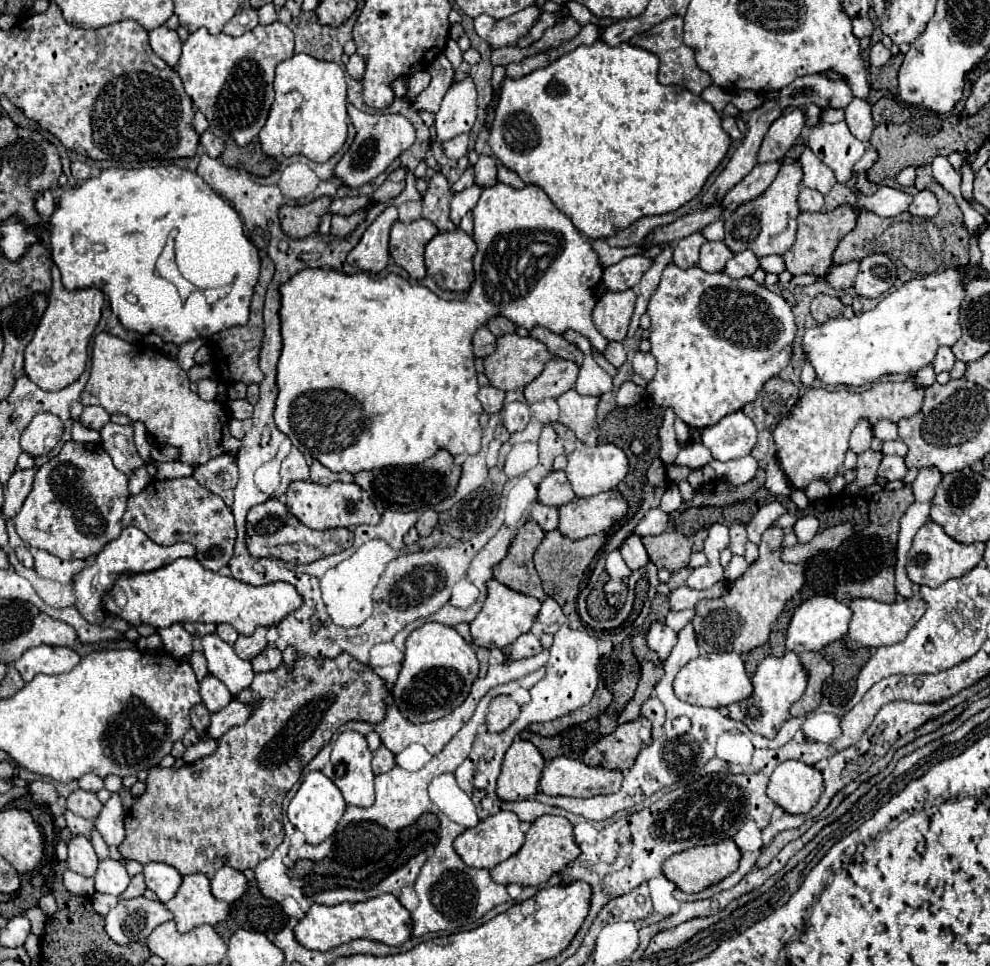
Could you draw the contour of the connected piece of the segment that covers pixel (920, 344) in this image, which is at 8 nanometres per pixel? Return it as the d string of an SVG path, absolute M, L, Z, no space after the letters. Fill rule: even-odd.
M957 269L917 277L885 295L873 311L857 313L851 319L833 317L807 329L803 333L805 359L825 385L863 387L883 375L915 373L933 361L937 347L951 347L961 337L959 305L963 297L965 291Z

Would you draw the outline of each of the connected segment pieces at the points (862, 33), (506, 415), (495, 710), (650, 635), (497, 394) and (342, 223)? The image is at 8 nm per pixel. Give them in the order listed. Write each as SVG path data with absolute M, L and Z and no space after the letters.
M857 17L853 19L853 35L861 37L869 37L873 33L873 23L869 17Z
M513 401L503 409L503 425L509 433L523 431L529 423L529 407L521 401Z
M499 695L499 697L495 697L489 703L489 709L487 709L487 729L489 729L489 733L501 733L517 717L519 717L519 705L511 697Z
M659 621L651 623L645 637L647 637L649 649L653 649L659 655L661 661L671 653L673 645L677 643L677 633L671 627L667 627L665 623L659 623Z
M489 385L479 389L479 401L481 401L487 415L493 415L493 413L501 411L503 397L505 397L505 393L501 389L495 389L495 387L489 387Z
M363 209L357 211L357 213L353 213L353 215L349 215L349 217L333 215L333 219L331 219L331 233L339 235L339 237L349 235L357 227L357 223L361 221L361 217L363 217Z

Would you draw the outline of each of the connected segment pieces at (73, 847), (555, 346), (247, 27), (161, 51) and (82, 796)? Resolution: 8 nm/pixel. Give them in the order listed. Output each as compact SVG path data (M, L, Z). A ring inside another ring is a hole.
M73 835L71 841L67 843L67 849L69 849L69 857L67 857L69 869L79 875L93 877L99 861L97 861L97 855L93 851L91 841L83 835Z
M535 327L535 329L529 331L529 335L535 337L535 339L539 339L541 343L545 343L547 349L549 349L553 355L557 355L557 357L561 357L561 359L575 361L575 363L579 363L579 365L583 363L583 353L581 353L573 343L569 343L563 335L557 335L557 333L553 333L553 331L545 329L545 327Z
M249 7L249 9L237 11L237 13L225 23L223 33L237 37L237 35L243 35L245 31L251 31L255 25L257 25L257 11L255 11L253 7Z
M161 25L153 31L149 31L149 41L151 41L151 49L171 67L177 65L179 55L181 55L181 39L177 35L177 31L169 29L167 25Z
M77 789L67 797L67 809L73 811L75 815L81 815L83 819L95 819L99 815L101 807L103 805L99 803L97 795L83 791L83 789Z

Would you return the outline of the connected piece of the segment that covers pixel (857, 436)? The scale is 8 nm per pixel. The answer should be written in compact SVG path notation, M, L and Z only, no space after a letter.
M859 419L857 425L853 427L849 447L859 455L859 453L863 453L871 447L871 439L873 439L873 433L871 433L871 427L869 427L869 419Z

